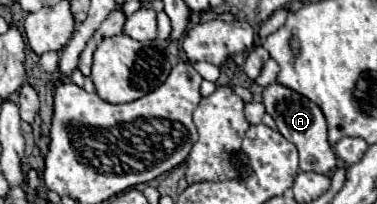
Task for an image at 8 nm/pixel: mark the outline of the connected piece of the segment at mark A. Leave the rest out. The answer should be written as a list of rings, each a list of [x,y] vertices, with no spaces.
[[[273,82],[263,88],[263,104],[267,108],[267,114],[273,116],[279,134],[287,138],[291,144],[297,146],[299,150],[299,168],[303,172],[317,172],[317,174],[333,174],[337,168],[337,158],[327,142],[327,122],[321,112],[321,108],[311,102],[309,98],[301,96],[299,92]]]

